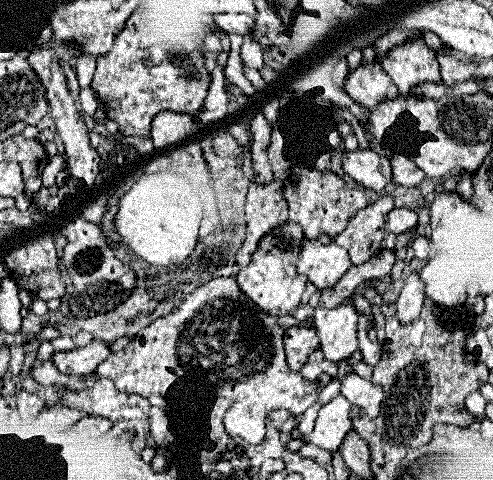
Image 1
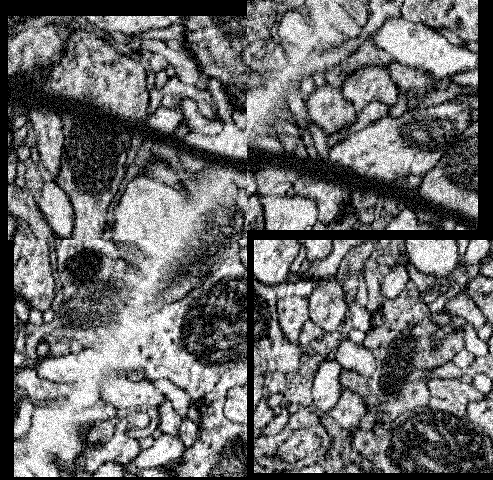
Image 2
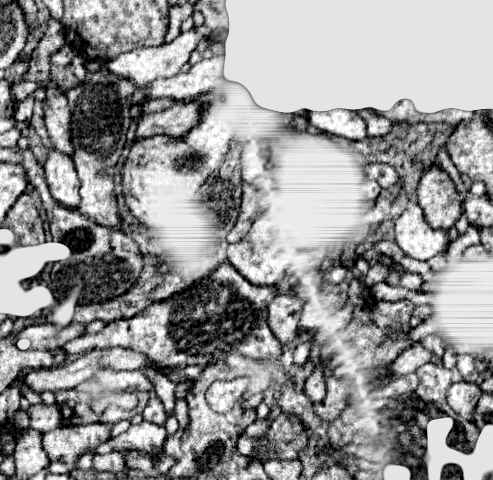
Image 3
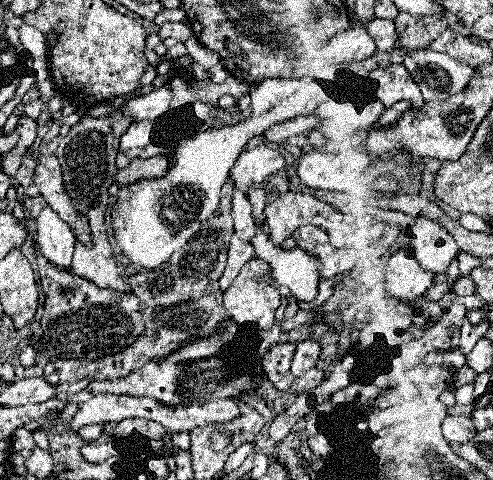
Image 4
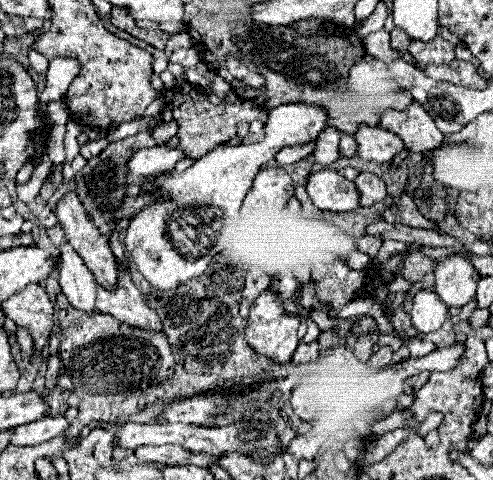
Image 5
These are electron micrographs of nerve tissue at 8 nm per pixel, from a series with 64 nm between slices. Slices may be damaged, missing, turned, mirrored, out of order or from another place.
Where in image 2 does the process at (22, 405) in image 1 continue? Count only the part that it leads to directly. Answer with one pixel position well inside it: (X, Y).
(23, 423)

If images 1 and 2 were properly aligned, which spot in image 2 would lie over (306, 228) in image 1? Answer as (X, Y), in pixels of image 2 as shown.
(275, 186)

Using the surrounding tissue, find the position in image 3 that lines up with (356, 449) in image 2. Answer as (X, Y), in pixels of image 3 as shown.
(343, 446)

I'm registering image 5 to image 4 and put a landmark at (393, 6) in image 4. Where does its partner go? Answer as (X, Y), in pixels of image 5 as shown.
(402, 37)

